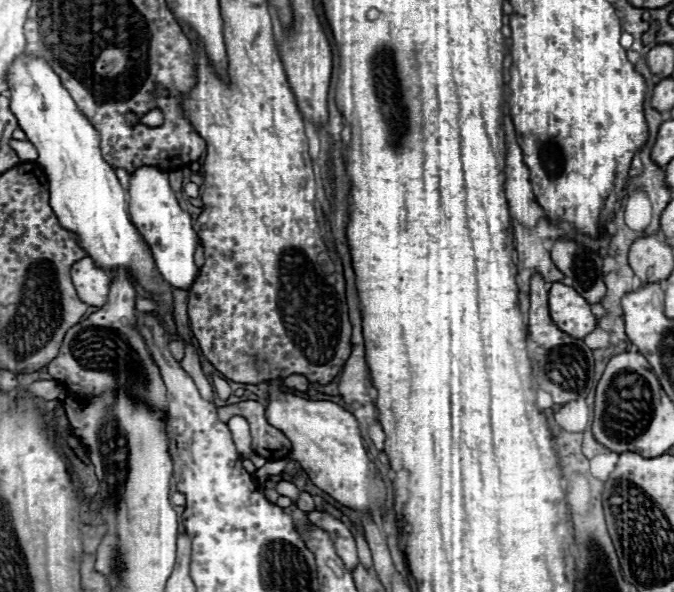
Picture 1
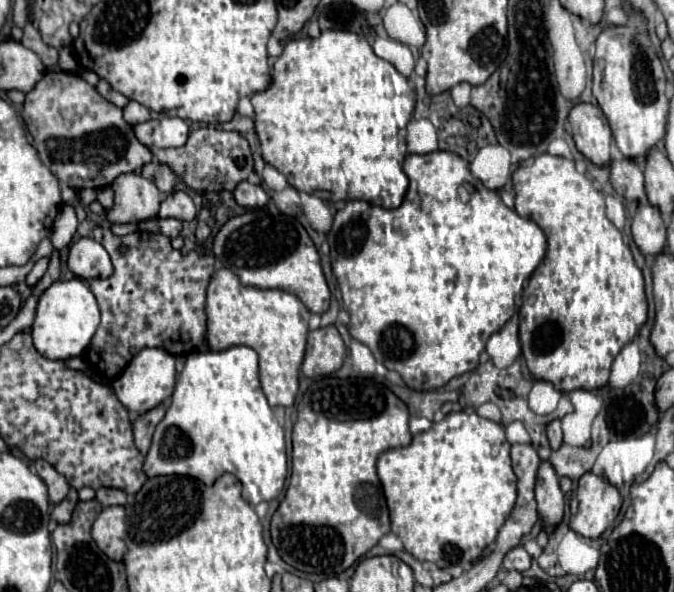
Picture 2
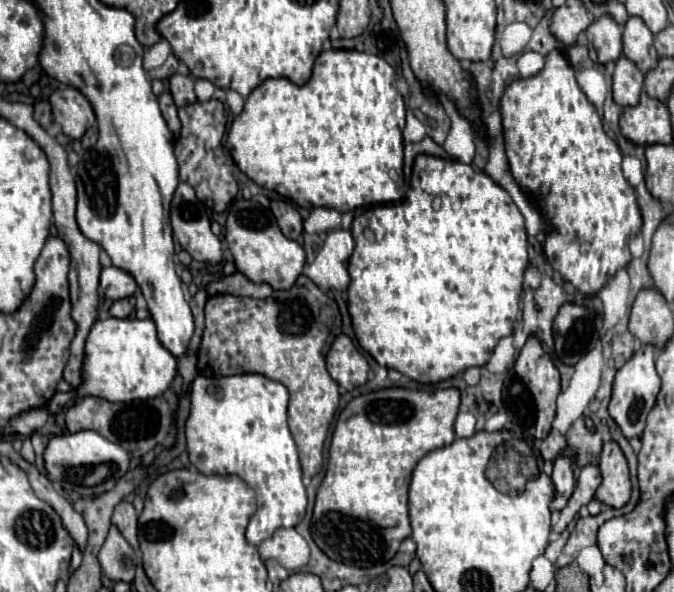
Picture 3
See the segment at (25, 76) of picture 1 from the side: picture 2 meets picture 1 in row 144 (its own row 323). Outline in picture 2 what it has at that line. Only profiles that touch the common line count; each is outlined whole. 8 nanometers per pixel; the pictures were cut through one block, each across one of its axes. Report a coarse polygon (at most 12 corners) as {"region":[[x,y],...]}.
{"region":[[80,278],[40,296],[32,326],[44,358],[88,348],[100,310]]}

